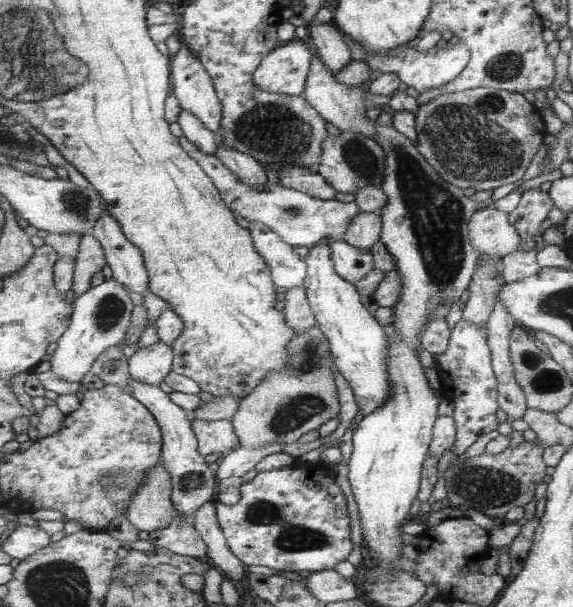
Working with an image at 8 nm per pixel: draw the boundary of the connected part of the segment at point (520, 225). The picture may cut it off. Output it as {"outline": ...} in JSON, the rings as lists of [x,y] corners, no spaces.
{"outline":[[[527,186],[518,208],[510,213],[511,223],[520,231],[522,237],[520,249],[523,251],[537,249],[533,241],[535,237],[543,234],[539,229],[539,223],[543,223],[549,217],[553,205],[554,199],[551,199],[549,191],[541,192],[539,187]]]}

